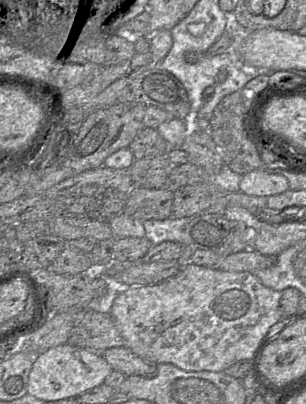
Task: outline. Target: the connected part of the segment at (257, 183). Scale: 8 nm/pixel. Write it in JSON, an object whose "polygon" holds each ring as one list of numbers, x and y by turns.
{"polygon":[[251,171,241,177,239,191,249,196,272,196,289,190,289,184,281,175,264,171]]}

